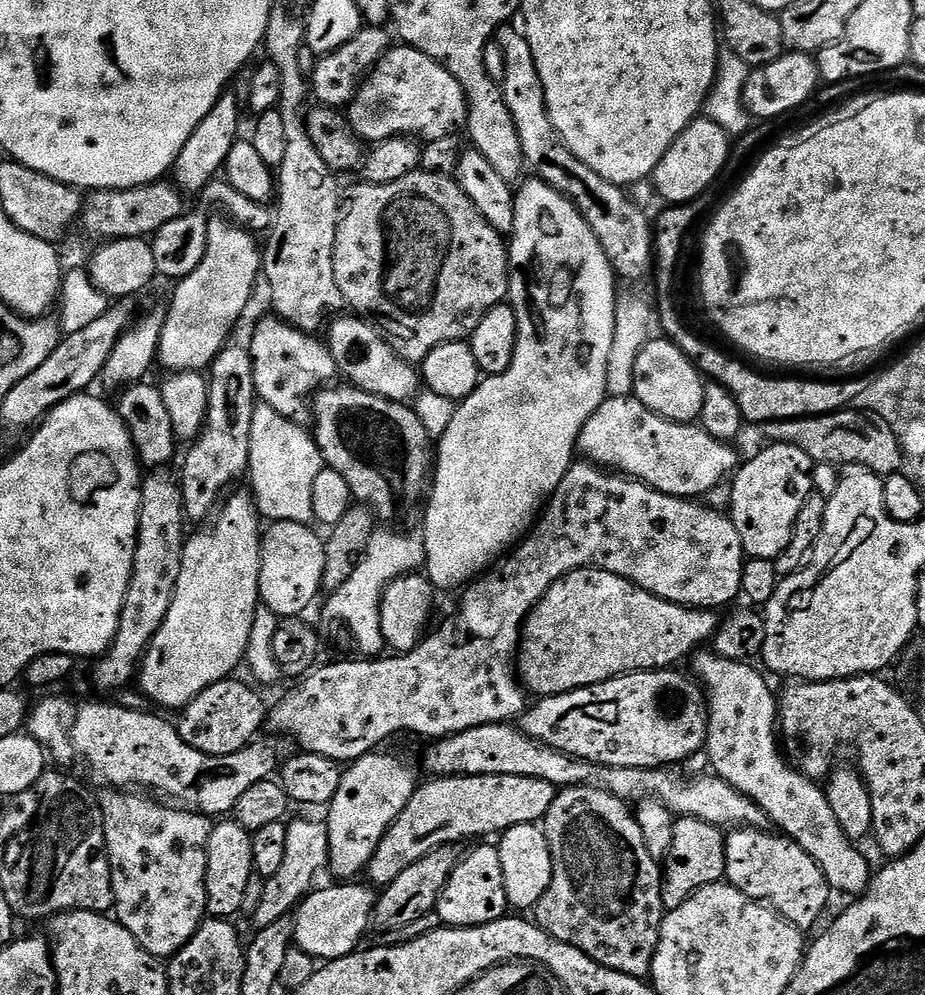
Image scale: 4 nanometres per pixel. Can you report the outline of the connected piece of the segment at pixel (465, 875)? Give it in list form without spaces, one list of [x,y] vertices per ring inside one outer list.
[[[480,842],[468,857],[461,859],[449,876],[443,890],[440,892],[434,911],[440,916],[441,925],[449,928],[473,928],[486,922],[500,920],[509,911],[506,898],[506,886],[502,878],[502,858],[499,847],[492,842]]]

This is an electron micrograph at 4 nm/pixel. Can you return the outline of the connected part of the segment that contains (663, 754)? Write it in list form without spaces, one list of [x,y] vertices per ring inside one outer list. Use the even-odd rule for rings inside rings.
[[[657,670],[654,672],[631,672],[630,674],[626,674],[625,676],[615,676],[613,680],[607,680],[606,682],[602,682],[601,684],[595,684],[594,686],[586,686],[585,688],[579,688],[578,690],[570,690],[566,694],[558,694],[557,696],[545,696],[543,698],[537,699],[535,703],[531,705],[525,711],[524,715],[519,717],[518,724],[519,727],[524,729],[525,734],[527,734],[530,738],[534,738],[538,742],[542,742],[546,746],[550,746],[554,750],[558,750],[559,752],[565,752],[567,756],[573,756],[574,758],[578,758],[579,760],[589,760],[591,764],[604,764],[607,768],[658,768],[661,770],[667,769],[669,766],[676,766],[672,764],[680,764],[683,760],[688,760],[692,755],[695,754],[696,751],[703,749],[708,742],[708,708],[706,707],[706,696],[702,691],[701,685],[697,683],[695,679],[691,675],[685,674],[683,676],[682,673],[676,672],[680,670]]]

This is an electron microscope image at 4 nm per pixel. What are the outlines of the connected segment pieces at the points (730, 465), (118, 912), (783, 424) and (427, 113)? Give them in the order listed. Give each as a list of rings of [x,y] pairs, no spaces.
[[[630,395],[608,396],[600,403],[586,426],[582,426],[578,452],[587,463],[641,480],[662,494],[704,498],[735,473],[738,459],[732,447],[696,424],[670,422],[646,410]]]
[[[136,790],[104,791],[108,792],[99,793],[98,803],[104,815],[104,837],[112,867],[115,919],[126,926],[151,956],[159,960],[171,959],[206,918],[206,846],[210,842],[213,821],[200,812],[187,811]]]
[[[863,410],[827,412],[825,416],[805,416],[802,420],[772,420],[763,425],[762,432],[765,441],[806,450],[816,464],[869,468],[883,478],[901,471],[904,463],[904,454],[892,427]]]
[[[389,47],[347,105],[346,121],[352,133],[368,146],[395,136],[427,142],[459,133],[468,122],[468,99],[454,74],[438,66],[434,58],[426,58],[422,50],[399,47]]]

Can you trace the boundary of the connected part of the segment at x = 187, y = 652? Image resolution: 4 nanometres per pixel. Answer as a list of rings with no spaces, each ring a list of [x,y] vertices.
[[[251,491],[235,492],[217,507],[208,522],[212,524],[205,523],[201,532],[193,536],[191,533],[185,539],[182,566],[178,570],[178,582],[174,586],[170,610],[166,610],[162,626],[158,626],[158,632],[144,650],[144,658],[138,669],[138,684],[140,680],[141,690],[157,704],[157,709],[183,710],[191,700],[198,698],[198,694],[202,694],[202,690],[206,690],[206,686],[229,679],[235,673],[232,671],[244,664],[250,629],[254,627],[254,614],[262,606],[262,517],[257,512]]]

